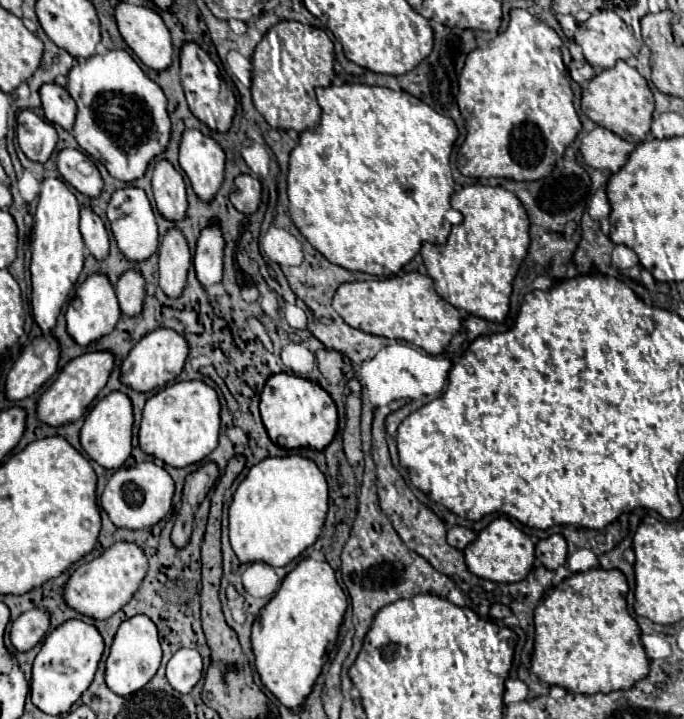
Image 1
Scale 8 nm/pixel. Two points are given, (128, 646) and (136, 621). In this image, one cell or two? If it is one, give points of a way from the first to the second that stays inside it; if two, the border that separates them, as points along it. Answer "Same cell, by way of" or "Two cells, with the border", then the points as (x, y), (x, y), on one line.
Same cell, by way of (133, 634)

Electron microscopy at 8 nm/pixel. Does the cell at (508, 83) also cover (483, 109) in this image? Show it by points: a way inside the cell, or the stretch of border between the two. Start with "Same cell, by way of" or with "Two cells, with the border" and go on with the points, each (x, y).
Same cell, by way of (502, 110)

